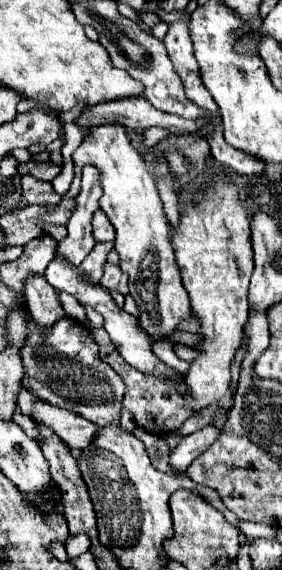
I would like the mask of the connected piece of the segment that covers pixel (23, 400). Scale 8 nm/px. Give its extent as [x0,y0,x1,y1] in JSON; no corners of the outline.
[16,387,98,449]

